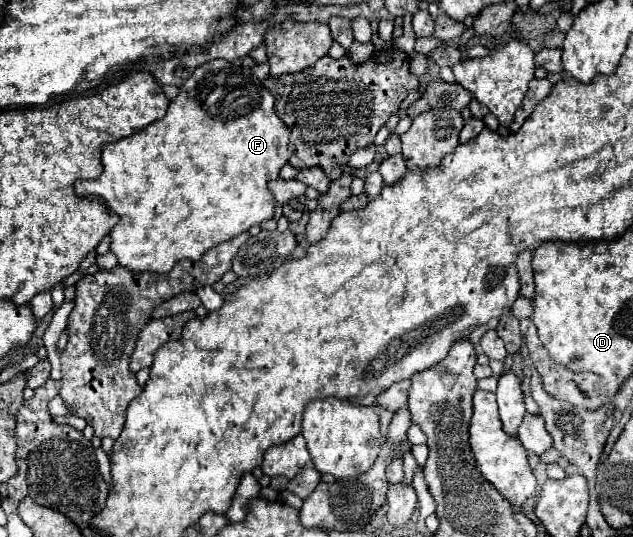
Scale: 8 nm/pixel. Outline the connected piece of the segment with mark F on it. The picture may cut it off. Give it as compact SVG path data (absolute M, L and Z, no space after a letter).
M214 59L214 61L200 65L190 75L190 79L186 79L186 83L180 87L178 97L170 103L166 117L150 123L146 129L142 129L142 131L138 131L130 137L124 137L120 141L114 141L114 143L108 143L106 147L102 147L104 175L94 179L94 181L78 181L74 189L76 189L78 195L80 193L94 193L94 195L102 197L108 203L108 207L120 215L120 223L110 233L110 237L112 237L110 251L116 255L116 259L122 267L128 267L130 271L168 273L178 261L182 261L182 259L198 261L210 247L214 247L214 245L218 245L226 239L232 239L242 231L250 231L252 225L258 225L258 223L274 217L276 199L274 199L274 195L270 195L266 185L268 185L268 181L278 179L280 167L286 165L288 159L292 157L292 149L288 145L288 139L290 139L290 129L274 113L274 97L262 85L262 81L258 77L254 77L246 67L232 67L232 63L226 63L224 59Z

